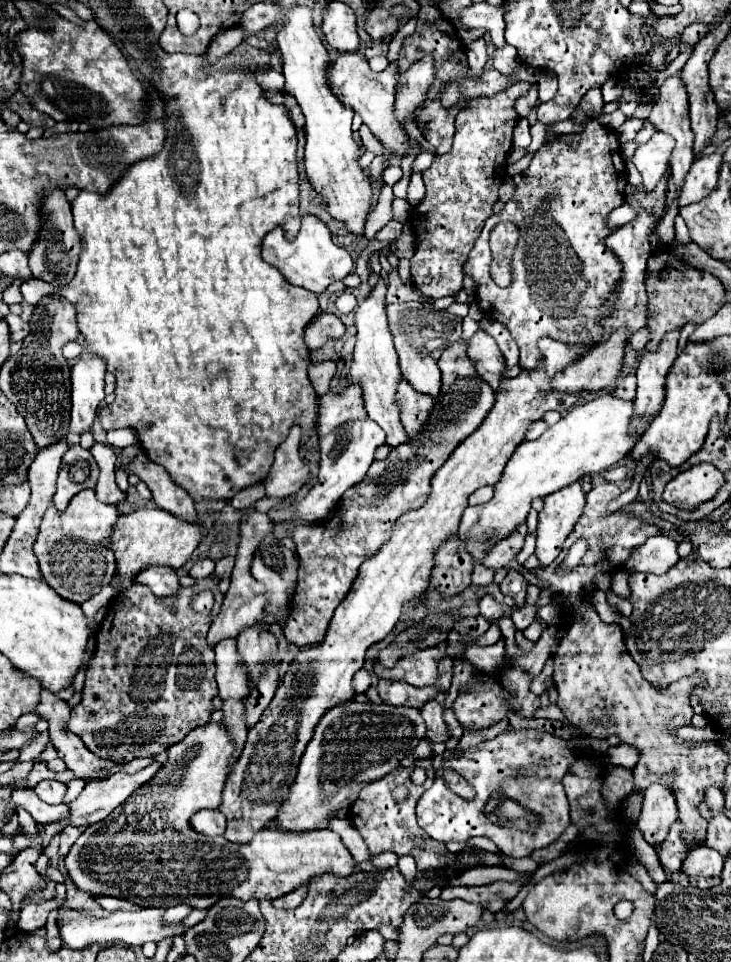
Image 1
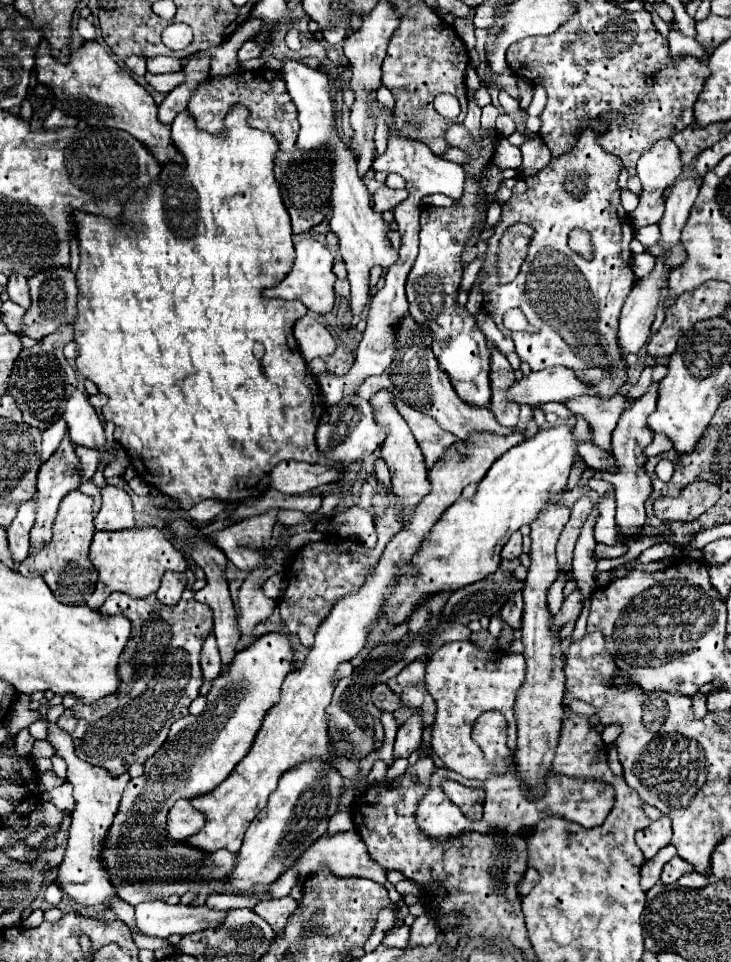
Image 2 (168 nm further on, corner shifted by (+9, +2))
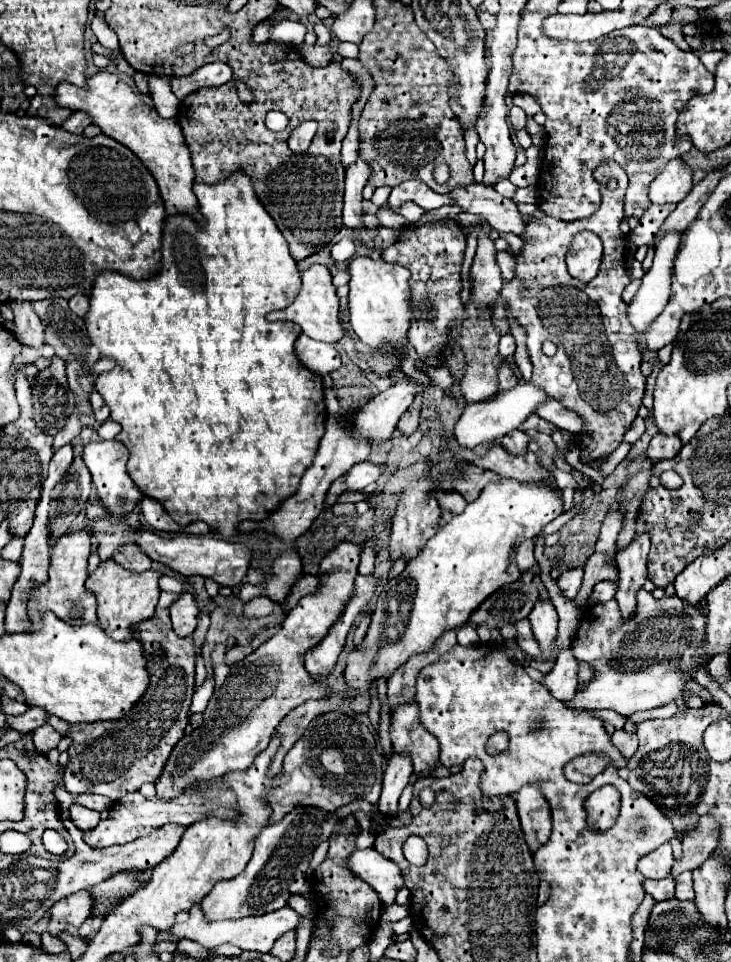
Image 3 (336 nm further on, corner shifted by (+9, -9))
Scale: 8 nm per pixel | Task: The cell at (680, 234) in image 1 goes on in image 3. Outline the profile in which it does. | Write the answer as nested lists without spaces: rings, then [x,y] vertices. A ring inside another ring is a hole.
[[[680,158],[670,160],[662,174],[658,174],[649,185],[649,198],[652,202],[678,204],[692,190],[692,170]],[[660,184],[660,188],[656,188]]]

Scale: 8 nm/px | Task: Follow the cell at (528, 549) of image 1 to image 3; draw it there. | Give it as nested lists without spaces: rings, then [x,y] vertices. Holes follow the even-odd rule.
[[[470,624],[462,626],[456,634],[458,634],[458,644],[460,644],[460,646],[474,646],[474,644],[480,642],[480,638],[478,638],[478,634],[476,634],[476,628],[470,626]]]

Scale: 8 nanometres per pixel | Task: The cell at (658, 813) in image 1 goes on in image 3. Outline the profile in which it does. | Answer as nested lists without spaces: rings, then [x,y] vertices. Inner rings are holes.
[[[662,844],[656,852],[644,856],[638,862],[638,870],[644,878],[652,878],[652,880],[662,880],[668,878],[670,870],[672,870],[674,858],[672,858],[672,846],[670,844]]]

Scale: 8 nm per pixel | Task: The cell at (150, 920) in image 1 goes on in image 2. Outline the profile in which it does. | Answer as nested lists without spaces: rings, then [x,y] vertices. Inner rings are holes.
[[[146,901],[136,905],[134,929],[150,937],[186,935],[202,929],[214,929],[224,919],[224,911],[192,905],[170,905],[166,901]]]

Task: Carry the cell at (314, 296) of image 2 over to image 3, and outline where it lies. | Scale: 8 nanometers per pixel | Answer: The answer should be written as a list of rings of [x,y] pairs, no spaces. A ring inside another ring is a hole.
[[[314,264],[308,270],[302,272],[302,290],[298,294],[298,298],[284,310],[280,312],[270,312],[266,316],[266,320],[274,322],[274,320],[288,320],[288,322],[296,322],[302,332],[306,336],[310,336],[312,340],[320,340],[320,342],[338,342],[344,336],[344,328],[340,324],[340,300],[336,296],[336,288],[332,284],[332,276],[328,272],[326,266]]]

